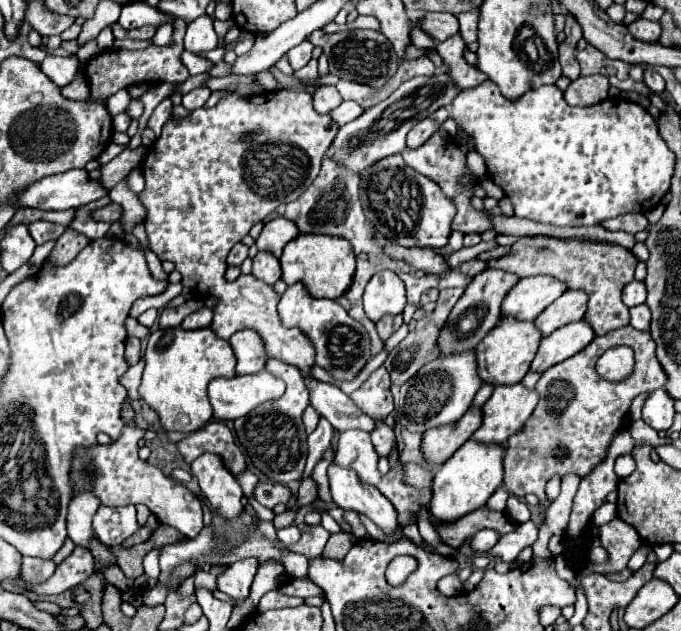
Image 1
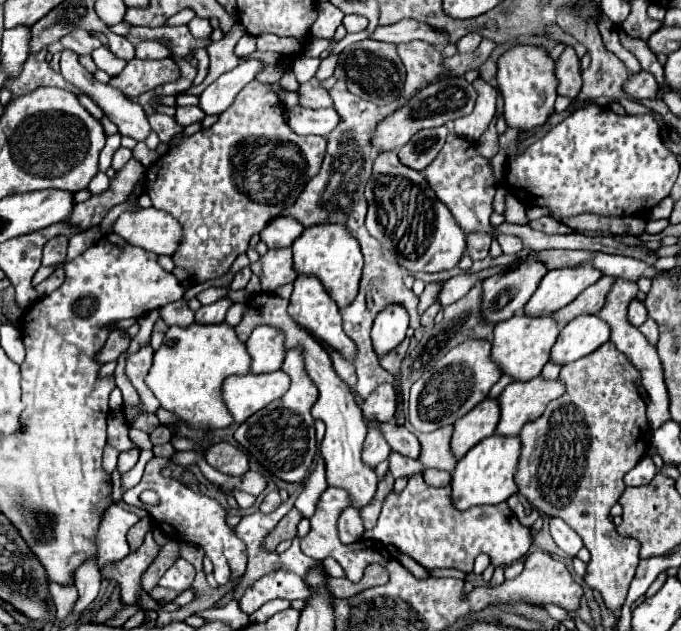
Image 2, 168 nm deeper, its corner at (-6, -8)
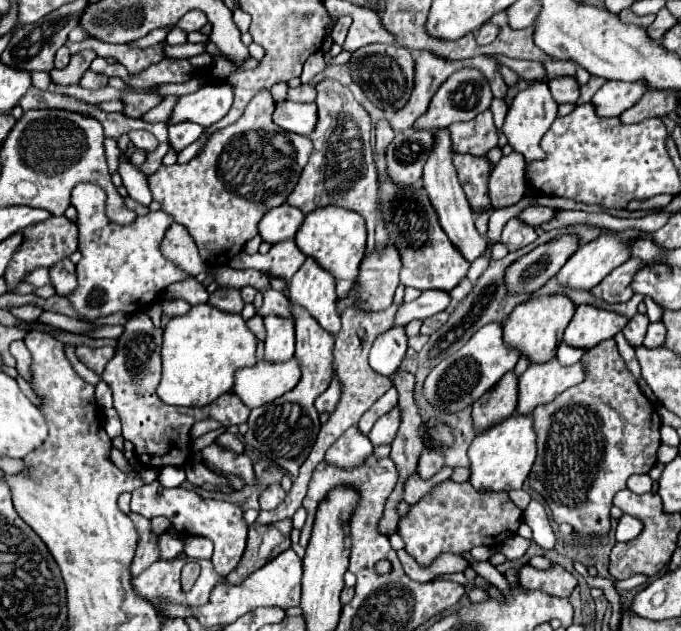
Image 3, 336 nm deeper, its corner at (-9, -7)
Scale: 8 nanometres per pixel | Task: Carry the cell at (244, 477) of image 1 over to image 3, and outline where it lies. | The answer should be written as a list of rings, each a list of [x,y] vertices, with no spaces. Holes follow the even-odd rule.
[[[223,432],[223,434],[217,438],[217,442],[219,442],[223,448],[229,448],[229,450],[235,452],[235,454],[243,454],[243,444],[241,444],[241,440],[239,440],[235,434]]]

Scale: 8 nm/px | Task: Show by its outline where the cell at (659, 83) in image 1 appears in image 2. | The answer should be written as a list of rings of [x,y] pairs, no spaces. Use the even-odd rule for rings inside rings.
[[[640,71],[636,75],[628,77],[628,83],[624,85],[624,91],[628,97],[642,101],[642,99],[654,99],[658,93],[658,83],[654,79],[654,75]]]

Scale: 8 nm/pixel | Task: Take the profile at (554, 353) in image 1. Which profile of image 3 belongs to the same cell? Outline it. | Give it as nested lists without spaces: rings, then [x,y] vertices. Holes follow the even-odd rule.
[[[579,306],[565,330],[563,342],[571,348],[591,350],[599,342],[615,338],[615,334],[621,332],[625,324],[627,318],[615,312],[599,310],[593,306]]]

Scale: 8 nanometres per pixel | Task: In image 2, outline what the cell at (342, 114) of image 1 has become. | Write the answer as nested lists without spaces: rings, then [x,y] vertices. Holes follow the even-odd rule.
[[[286,107],[284,119],[296,135],[328,135],[338,123],[338,113],[334,109],[306,109],[306,107]]]

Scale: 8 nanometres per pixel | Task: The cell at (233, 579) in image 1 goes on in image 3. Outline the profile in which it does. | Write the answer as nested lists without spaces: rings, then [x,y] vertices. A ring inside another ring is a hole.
[[[159,480],[145,484],[137,490],[133,490],[131,498],[131,512],[137,512],[145,518],[155,518],[155,516],[165,516],[171,520],[173,528],[179,534],[189,534],[189,536],[203,536],[209,538],[215,544],[213,552],[213,566],[219,576],[227,576],[237,562],[241,560],[245,552],[245,542],[247,542],[247,524],[243,520],[243,512],[239,506],[229,504],[225,500],[215,500],[215,498],[201,498],[193,490],[185,490],[181,486],[177,488],[161,488]]]

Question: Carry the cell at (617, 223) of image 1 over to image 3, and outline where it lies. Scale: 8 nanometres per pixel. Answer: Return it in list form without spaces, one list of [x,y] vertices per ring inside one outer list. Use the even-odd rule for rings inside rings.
[[[529,206],[529,208],[525,208],[525,210],[519,214],[519,218],[525,220],[529,226],[539,226],[539,224],[543,224],[543,222],[553,220],[557,214],[559,214],[557,208],[547,208],[547,206]]]

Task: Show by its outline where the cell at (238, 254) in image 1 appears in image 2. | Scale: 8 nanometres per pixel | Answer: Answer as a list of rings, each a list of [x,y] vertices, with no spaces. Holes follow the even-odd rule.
[[[246,267],[246,269],[242,269],[236,277],[234,277],[234,281],[232,281],[232,285],[230,285],[230,289],[232,291],[236,291],[236,289],[244,289],[246,285],[248,285],[248,281],[250,281],[250,277],[252,277],[252,271],[250,271],[250,267]]]

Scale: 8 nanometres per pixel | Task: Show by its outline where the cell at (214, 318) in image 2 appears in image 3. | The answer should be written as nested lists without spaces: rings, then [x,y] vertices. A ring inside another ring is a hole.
[[[217,288],[211,296],[209,296],[209,306],[213,308],[219,308],[219,310],[225,310],[225,312],[233,312],[233,314],[239,314],[243,310],[243,300],[241,300],[241,294],[239,290],[235,288]]]

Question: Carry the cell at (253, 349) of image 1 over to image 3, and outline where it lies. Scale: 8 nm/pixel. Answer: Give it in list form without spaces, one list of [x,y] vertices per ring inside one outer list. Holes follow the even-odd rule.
[[[265,316],[265,360],[287,362],[295,352],[295,326],[279,316]]]

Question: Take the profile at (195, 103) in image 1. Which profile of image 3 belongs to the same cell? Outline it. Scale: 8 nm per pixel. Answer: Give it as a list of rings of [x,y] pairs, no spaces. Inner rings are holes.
[[[177,122],[169,126],[169,144],[179,152],[191,142],[195,142],[203,130],[205,128],[201,128],[201,124],[195,122]]]

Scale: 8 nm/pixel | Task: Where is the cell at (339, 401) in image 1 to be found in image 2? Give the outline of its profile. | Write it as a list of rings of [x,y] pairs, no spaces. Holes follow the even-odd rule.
[[[368,423],[368,427],[380,427],[392,451],[398,451],[400,455],[406,455],[410,459],[418,459],[420,441],[406,427],[398,427],[394,423]]]

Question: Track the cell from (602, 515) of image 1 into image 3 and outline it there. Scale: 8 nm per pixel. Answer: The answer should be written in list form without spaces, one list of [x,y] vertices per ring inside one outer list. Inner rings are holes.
[[[623,514],[619,518],[619,524],[617,524],[615,532],[617,532],[617,540],[631,540],[641,532],[641,522],[637,518],[633,518],[633,516]]]

